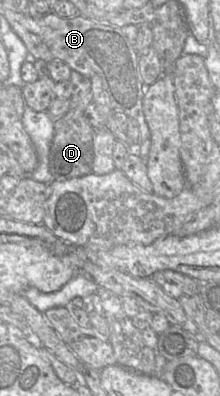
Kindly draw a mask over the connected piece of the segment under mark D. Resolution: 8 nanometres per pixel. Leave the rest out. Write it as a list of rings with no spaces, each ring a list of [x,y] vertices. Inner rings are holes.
[[[72,70],[70,80],[73,84],[73,93],[69,100],[70,109],[61,118],[54,120],[54,137],[49,153],[49,169],[54,180],[64,181],[92,173],[94,161],[93,140],[96,129],[85,117],[85,109],[93,102],[91,82],[80,73]],[[80,80],[84,83],[80,85]]]

